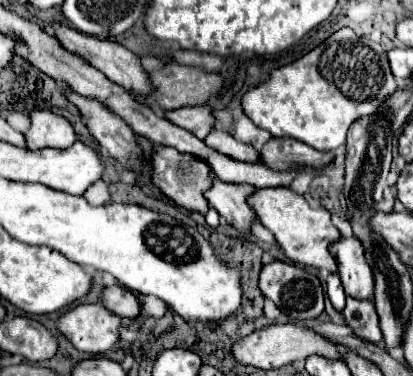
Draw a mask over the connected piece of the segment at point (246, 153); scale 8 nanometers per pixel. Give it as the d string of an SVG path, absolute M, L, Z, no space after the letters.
M212 128L212 132L206 136L204 142L206 142L206 146L210 146L210 148L214 148L214 150L218 150L234 160L258 162L258 152L252 146L236 140L234 136L230 136L228 132L222 132L218 128Z

